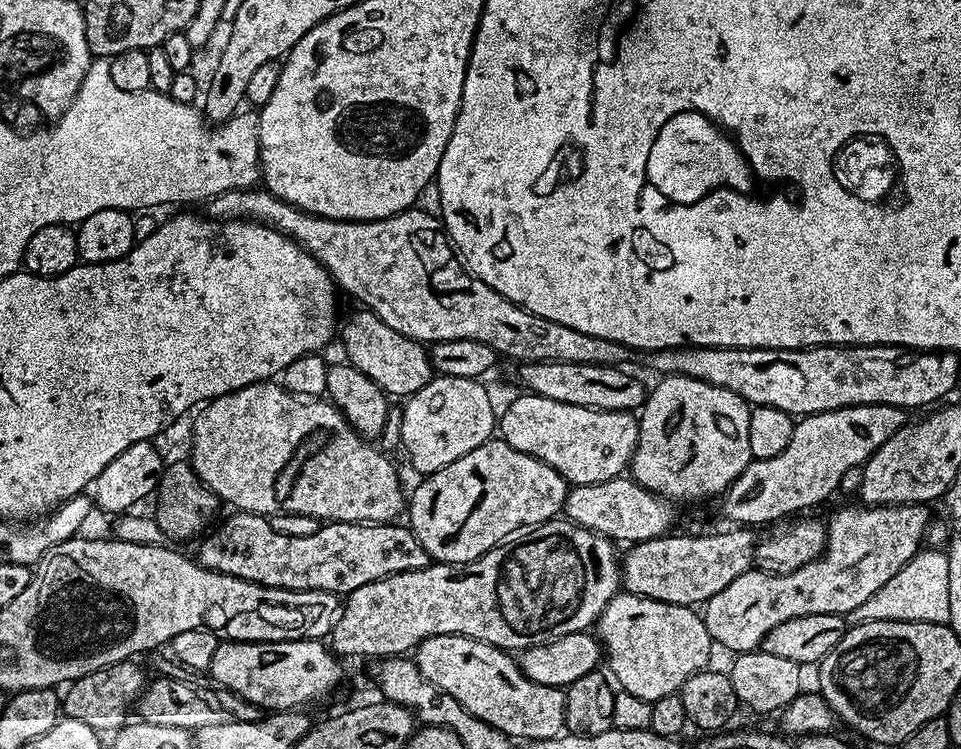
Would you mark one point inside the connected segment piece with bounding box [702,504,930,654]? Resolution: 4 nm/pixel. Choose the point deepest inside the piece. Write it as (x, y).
(864, 547)

